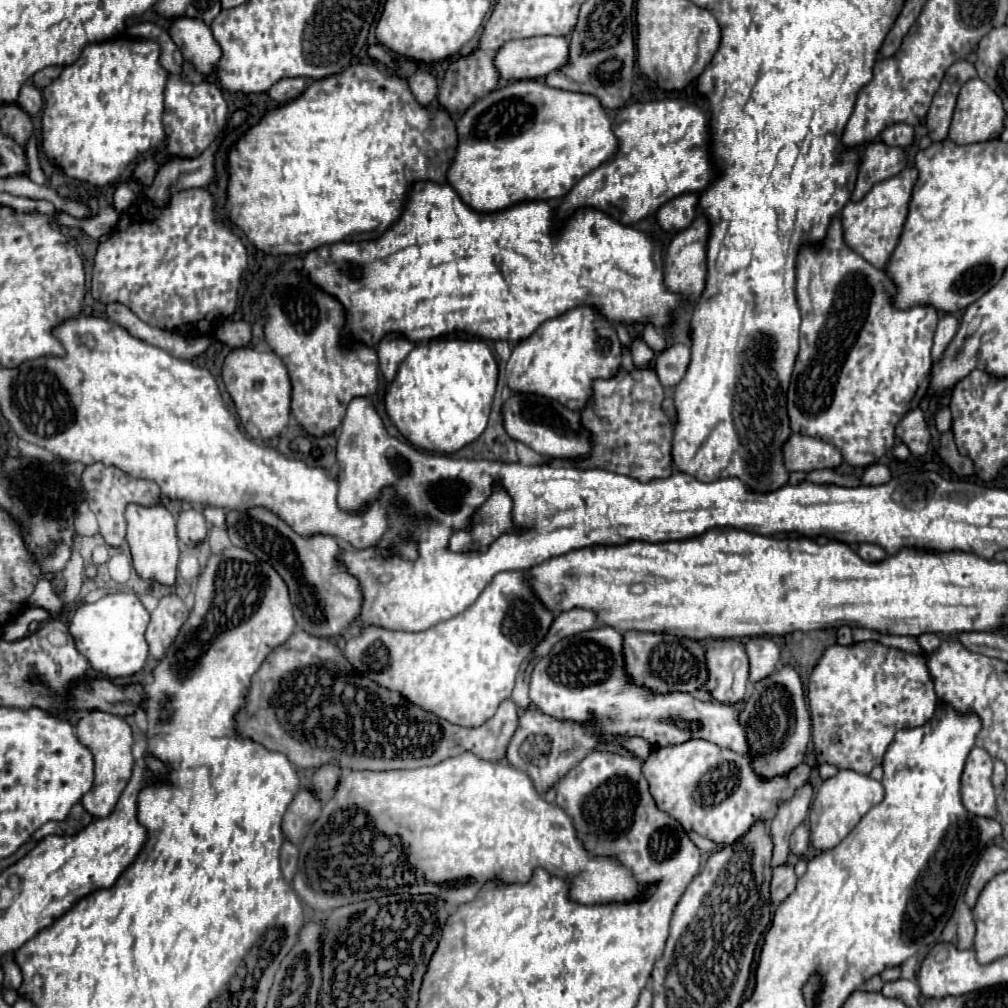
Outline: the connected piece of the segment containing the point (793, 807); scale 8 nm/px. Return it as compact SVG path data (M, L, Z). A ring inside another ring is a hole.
M807 781L805 785L795 789L795 793L789 801L779 805L779 809L771 821L771 835L773 835L773 843L775 843L773 861L771 861L773 867L783 865L787 861L789 837L791 837L793 829L805 821L811 797L813 797L813 785L811 785L811 781Z

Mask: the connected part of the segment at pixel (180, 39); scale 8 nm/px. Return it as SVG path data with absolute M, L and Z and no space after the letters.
M175 19L169 27L171 39L181 49L183 57L203 75L211 75L221 59L221 47L217 45L211 27L199 19Z

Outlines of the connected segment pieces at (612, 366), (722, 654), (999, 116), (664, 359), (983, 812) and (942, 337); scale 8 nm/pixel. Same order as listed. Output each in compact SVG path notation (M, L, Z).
M575 307L545 321L531 337L523 339L507 361L507 387L555 399L571 411L583 411L591 401L593 381L611 379L621 367L621 345L615 329L591 307Z
M735 639L709 641L705 651L705 661L707 661L707 673L709 673L705 689L711 693L711 697L723 705L741 703L745 697L745 685L749 679L749 661L745 655L745 647Z
M975 77L975 79L967 81L959 91L957 107L955 107L951 129L949 129L949 139L957 145L997 139L1003 131L1003 121L1005 121L1005 111L1003 111L1001 99L997 97L997 93L993 89L989 89L987 83L983 83L979 77Z
M671 345L655 359L655 373L665 387L675 387L683 379L691 361L691 349L687 345Z
M975 747L969 753L963 779L961 779L961 797L963 805L969 813L979 815L979 817L995 817L995 789L991 785L991 771L993 771L993 761L991 755Z
M945 315L939 319L937 329L935 329L935 341L933 341L933 361L941 359L945 347L951 343L953 335L957 333L959 321L953 315Z

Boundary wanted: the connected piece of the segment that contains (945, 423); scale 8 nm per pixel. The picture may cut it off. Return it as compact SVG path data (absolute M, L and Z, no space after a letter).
M943 407L943 409L935 415L935 423L937 423L937 429L939 429L941 433L949 431L949 429L951 429L951 411L949 411L947 407Z

